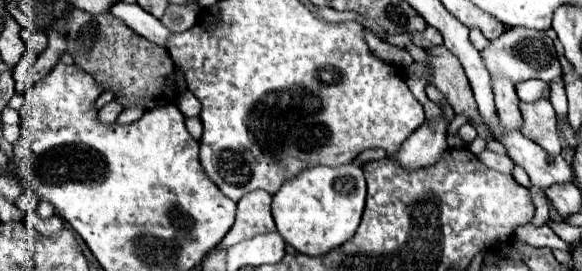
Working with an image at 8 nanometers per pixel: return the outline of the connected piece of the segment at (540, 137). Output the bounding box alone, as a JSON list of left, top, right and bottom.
[520,99,562,156]

